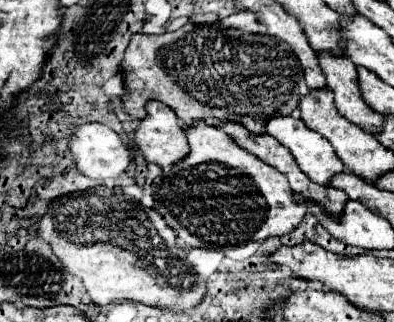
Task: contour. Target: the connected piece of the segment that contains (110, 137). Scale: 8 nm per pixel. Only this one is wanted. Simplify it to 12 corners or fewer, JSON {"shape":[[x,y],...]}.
{"shape":[[103,124],[75,126],[69,148],[79,172],[121,176],[129,146]]}

